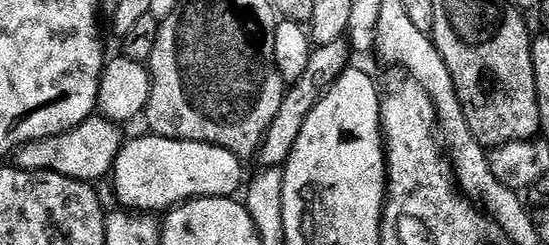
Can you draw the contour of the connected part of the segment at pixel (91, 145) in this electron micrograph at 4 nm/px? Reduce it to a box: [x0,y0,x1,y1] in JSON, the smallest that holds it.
[16,113,123,184]

